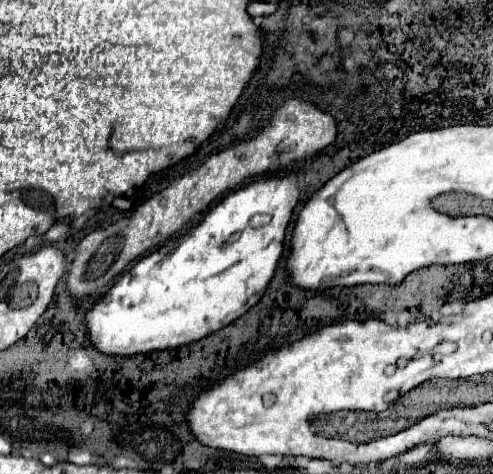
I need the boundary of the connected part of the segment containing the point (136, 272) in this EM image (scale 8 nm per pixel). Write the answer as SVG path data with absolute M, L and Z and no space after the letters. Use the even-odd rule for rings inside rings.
M294 172L282 178L254 180L212 206L196 228L190 228L178 240L140 258L92 308L84 314L86 338L90 346L102 354L134 356L140 352L166 350L196 342L246 314L260 302L276 266L284 252L284 234L292 218L292 210L300 202L300 184ZM259 215L269 215L270 222L260 224Z

